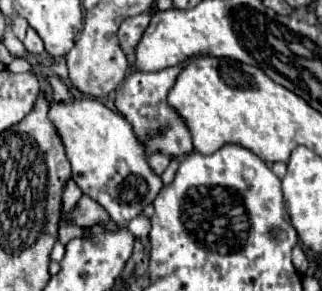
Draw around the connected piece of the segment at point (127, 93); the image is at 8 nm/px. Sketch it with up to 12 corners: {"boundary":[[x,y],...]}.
{"boundary":[[180,65],[134,71],[116,109],[148,153],[194,151],[188,127],[166,103]]}

